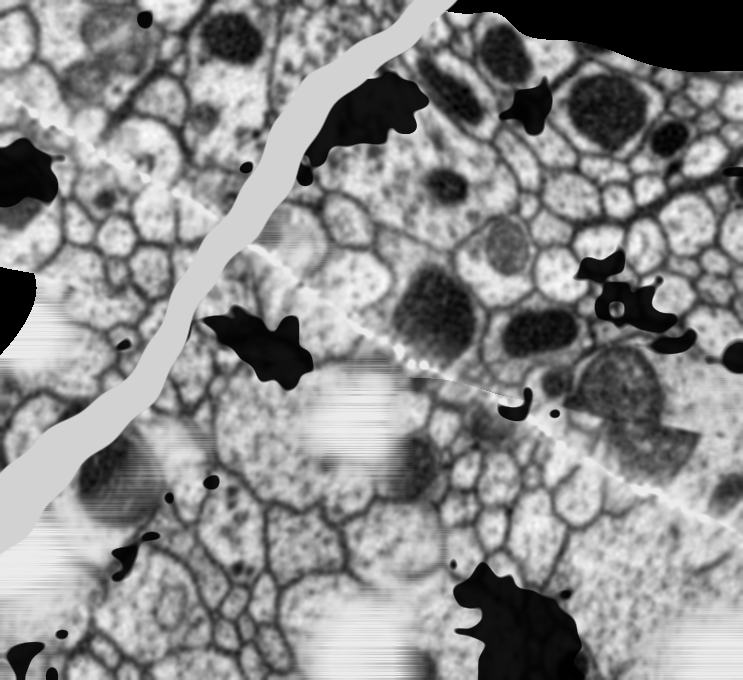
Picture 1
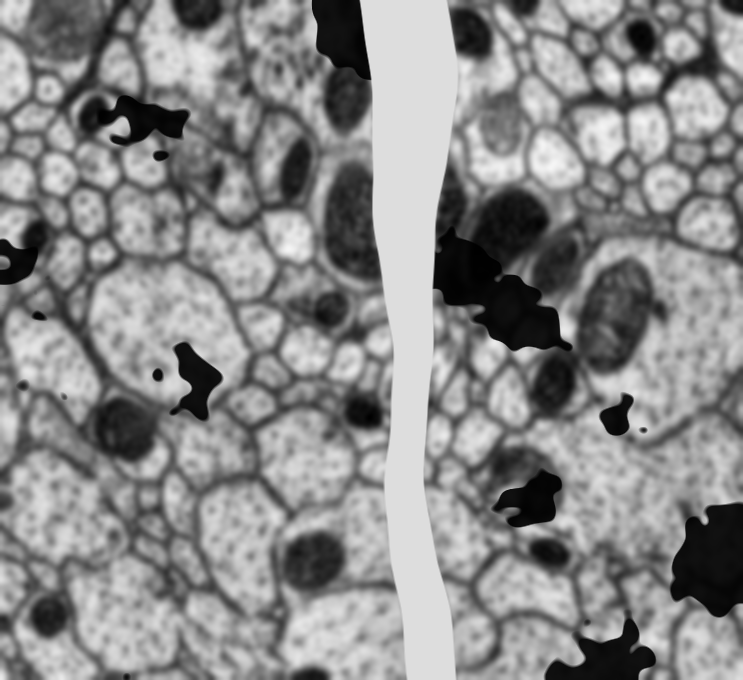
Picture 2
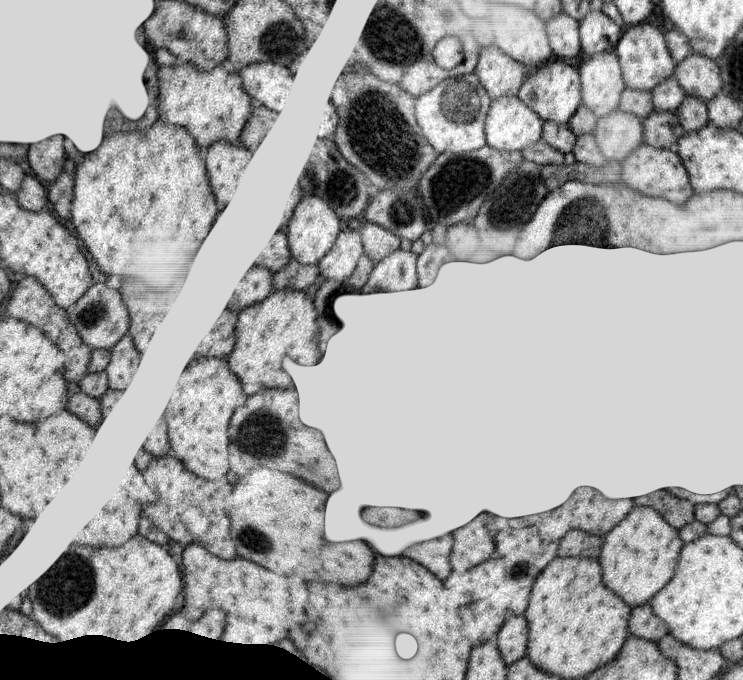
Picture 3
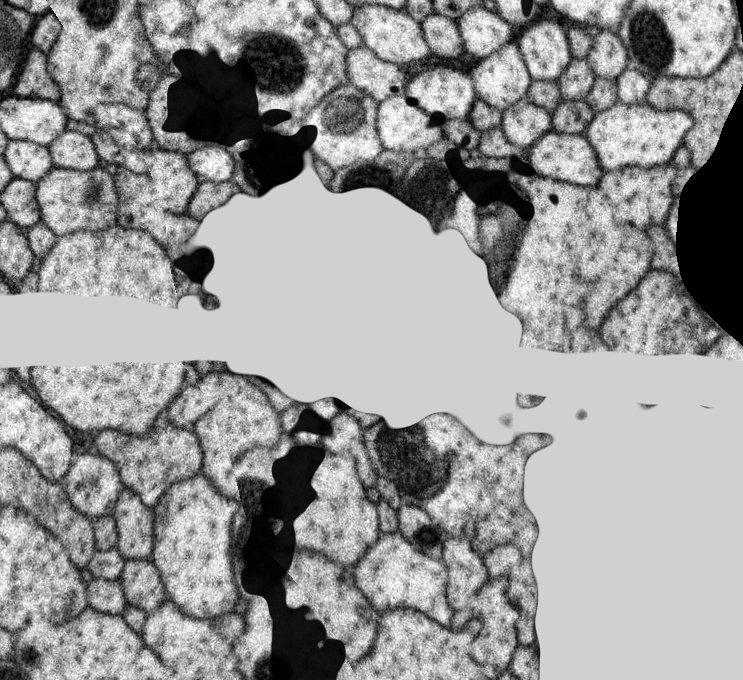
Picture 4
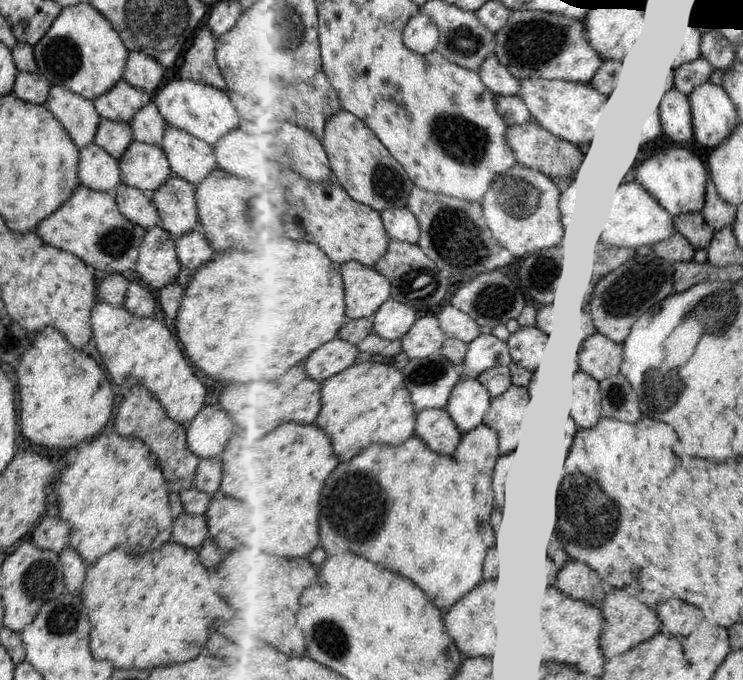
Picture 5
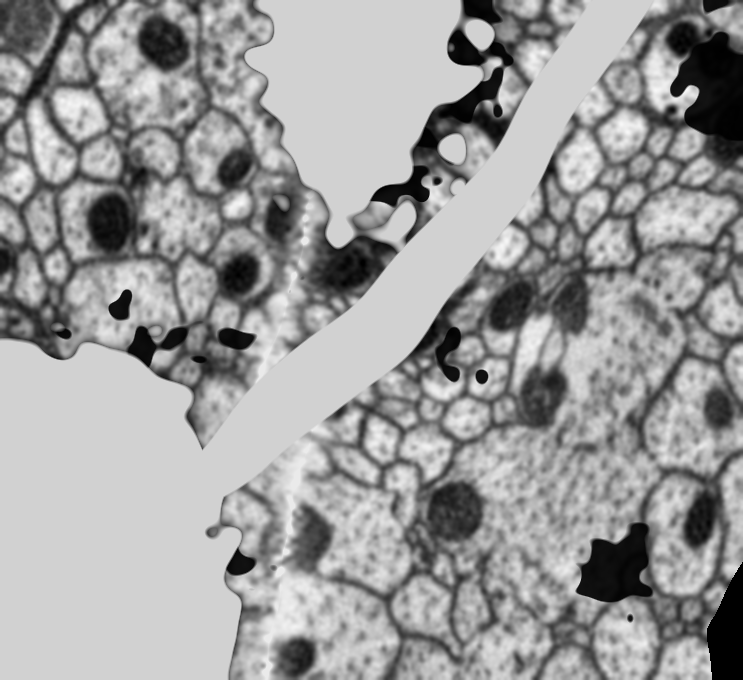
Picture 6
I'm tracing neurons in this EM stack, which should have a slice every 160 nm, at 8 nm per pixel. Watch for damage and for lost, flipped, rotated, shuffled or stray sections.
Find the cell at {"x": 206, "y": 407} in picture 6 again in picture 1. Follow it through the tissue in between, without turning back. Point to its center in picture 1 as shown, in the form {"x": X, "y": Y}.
{"x": 392, "y": 540}

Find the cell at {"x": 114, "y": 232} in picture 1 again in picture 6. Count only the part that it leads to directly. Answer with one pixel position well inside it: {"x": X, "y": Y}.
{"x": 18, "y": 178}

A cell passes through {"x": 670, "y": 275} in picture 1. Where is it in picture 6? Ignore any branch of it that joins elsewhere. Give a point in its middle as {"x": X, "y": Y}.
{"x": 591, "y": 208}

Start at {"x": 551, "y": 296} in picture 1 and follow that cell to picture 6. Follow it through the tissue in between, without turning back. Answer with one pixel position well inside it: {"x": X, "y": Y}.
{"x": 502, "y": 245}

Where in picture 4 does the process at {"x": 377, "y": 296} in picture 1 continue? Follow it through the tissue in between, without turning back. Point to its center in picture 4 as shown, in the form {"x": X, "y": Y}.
{"x": 214, "y": 163}

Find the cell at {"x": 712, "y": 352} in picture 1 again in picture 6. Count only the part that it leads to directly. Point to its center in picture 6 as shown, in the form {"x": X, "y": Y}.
{"x": 607, "y": 243}

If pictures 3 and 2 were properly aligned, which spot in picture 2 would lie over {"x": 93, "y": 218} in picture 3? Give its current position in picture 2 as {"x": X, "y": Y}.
{"x": 101, "y": 320}

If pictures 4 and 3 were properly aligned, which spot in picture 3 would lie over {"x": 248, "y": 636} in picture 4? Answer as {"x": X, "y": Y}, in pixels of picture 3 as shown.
{"x": 231, "y": 496}

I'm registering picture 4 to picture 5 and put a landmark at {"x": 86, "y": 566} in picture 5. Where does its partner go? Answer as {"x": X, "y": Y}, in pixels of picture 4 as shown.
{"x": 6, "y": 629}

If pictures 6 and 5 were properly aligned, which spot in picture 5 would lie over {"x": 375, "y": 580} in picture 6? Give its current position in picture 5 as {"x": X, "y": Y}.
{"x": 426, "y": 578}

